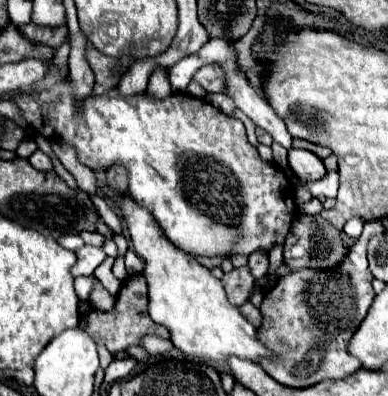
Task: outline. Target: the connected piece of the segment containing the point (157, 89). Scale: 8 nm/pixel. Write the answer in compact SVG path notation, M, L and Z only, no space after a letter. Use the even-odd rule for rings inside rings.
M158 66L150 75L146 93L161 99L171 93L171 86L165 68Z

